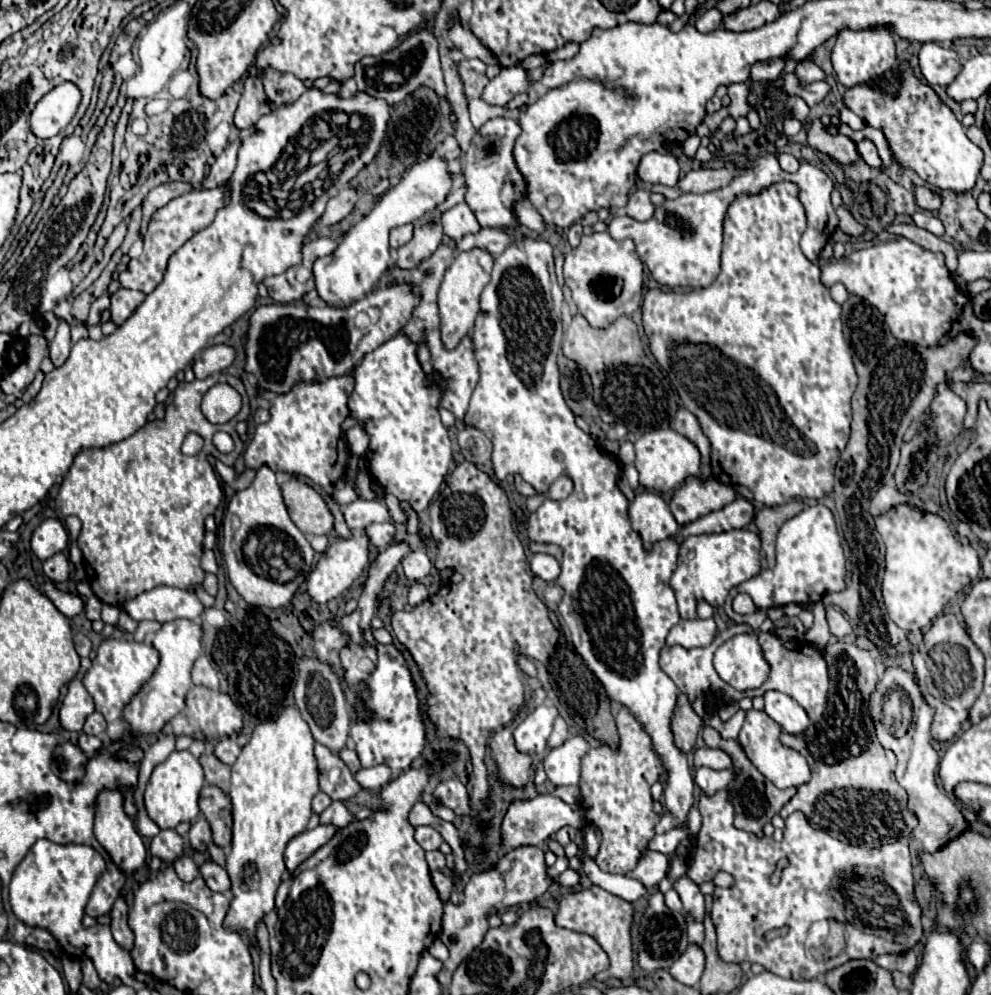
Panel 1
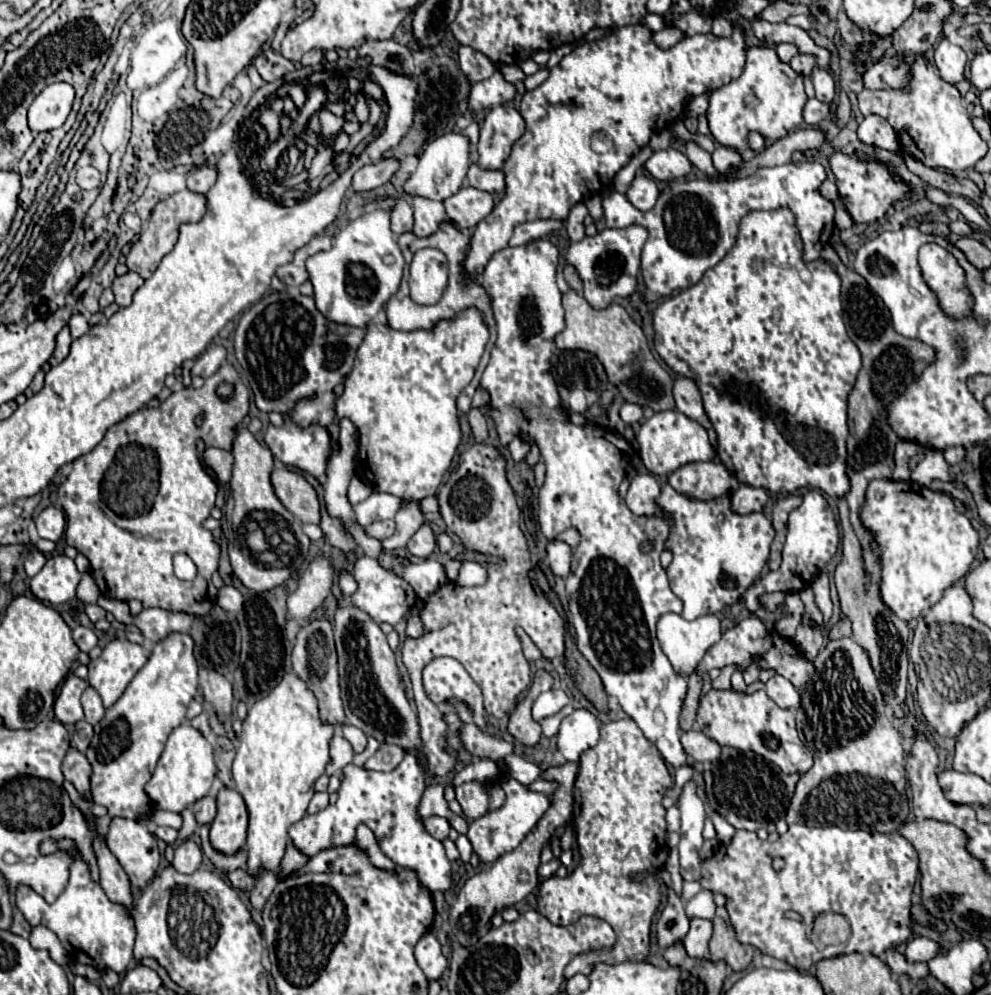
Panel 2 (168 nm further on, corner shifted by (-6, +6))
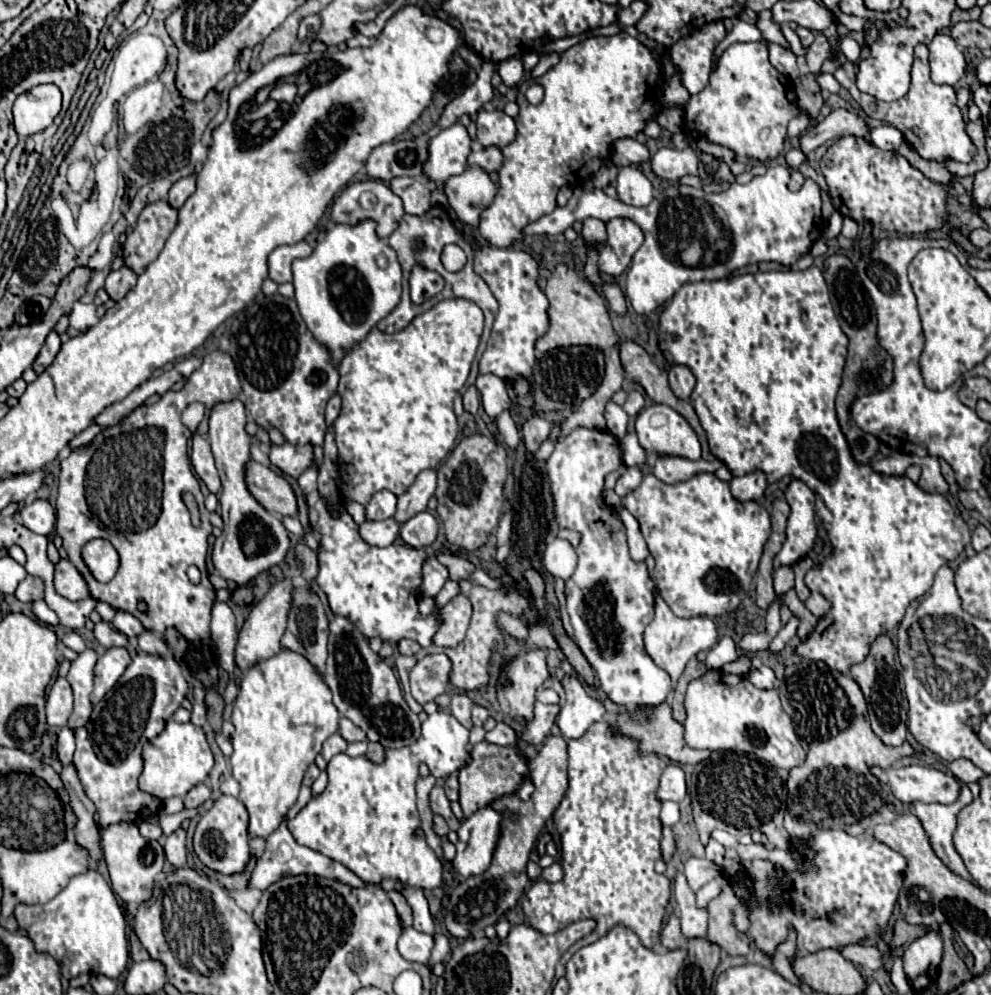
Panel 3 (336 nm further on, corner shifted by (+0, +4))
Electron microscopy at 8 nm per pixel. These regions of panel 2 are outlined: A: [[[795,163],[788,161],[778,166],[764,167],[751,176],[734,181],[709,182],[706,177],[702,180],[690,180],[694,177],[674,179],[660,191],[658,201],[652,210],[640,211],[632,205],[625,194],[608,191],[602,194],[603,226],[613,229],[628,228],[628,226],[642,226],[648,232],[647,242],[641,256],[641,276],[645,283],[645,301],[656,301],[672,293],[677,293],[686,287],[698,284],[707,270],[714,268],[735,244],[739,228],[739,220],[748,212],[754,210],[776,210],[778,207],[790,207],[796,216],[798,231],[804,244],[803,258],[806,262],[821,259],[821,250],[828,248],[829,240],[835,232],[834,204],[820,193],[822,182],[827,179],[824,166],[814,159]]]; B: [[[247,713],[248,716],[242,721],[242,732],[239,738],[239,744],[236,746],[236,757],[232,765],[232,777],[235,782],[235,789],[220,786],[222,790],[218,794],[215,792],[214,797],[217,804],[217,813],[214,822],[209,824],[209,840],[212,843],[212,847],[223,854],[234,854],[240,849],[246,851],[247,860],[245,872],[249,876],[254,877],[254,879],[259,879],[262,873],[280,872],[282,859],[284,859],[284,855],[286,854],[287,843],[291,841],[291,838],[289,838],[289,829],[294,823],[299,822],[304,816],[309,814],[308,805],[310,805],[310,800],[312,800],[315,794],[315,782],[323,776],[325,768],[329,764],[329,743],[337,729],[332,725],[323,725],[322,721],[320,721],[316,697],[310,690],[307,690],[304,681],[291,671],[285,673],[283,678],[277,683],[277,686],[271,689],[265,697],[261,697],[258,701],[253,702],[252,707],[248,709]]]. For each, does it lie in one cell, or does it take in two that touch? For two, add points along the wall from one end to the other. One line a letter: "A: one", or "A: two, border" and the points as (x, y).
A: one
B: two, border (234, 789), (241, 795), (247, 812), (246, 836), (243, 848)

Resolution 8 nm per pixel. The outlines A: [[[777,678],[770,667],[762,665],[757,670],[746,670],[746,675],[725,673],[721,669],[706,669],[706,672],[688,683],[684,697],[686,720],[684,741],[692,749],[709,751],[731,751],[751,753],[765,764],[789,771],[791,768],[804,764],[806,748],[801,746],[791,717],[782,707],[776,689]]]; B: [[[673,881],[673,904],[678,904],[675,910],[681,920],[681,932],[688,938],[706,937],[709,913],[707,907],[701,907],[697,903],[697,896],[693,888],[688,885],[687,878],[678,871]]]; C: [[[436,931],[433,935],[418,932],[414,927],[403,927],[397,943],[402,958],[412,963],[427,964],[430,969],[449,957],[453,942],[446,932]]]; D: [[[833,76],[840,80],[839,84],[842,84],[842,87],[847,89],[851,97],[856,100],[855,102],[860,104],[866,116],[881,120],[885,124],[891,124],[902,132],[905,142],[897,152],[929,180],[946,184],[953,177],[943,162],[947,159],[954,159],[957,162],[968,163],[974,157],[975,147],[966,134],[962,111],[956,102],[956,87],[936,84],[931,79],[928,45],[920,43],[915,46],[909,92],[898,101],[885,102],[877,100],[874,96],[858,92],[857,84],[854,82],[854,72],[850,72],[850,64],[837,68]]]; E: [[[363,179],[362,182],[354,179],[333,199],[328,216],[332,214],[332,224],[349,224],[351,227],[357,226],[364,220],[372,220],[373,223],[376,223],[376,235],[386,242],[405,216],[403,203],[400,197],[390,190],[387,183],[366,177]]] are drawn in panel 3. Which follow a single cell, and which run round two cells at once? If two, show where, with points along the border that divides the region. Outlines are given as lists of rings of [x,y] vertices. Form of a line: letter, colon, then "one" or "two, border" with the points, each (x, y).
A: two, border (745, 676), (757, 687), (775, 688)
B: one
C: two, border (433, 935), (434, 943), (427, 963)
D: two, border (905, 141), (925, 159), (935, 159), (942, 163)
E: one

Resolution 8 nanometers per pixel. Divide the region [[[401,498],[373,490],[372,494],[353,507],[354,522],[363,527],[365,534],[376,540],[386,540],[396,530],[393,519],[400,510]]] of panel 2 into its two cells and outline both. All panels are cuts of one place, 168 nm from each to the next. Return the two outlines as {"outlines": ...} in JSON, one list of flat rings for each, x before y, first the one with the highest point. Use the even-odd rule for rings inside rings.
{"outlines":[[[373,490,366,500,353,507,354,522,366,527,371,522,393,519,400,507,401,498]],[[382,520,377,522,371,522,371,524,363,527,365,534,370,538,375,538,376,540,386,540,393,536,394,531,396,530,395,520]]]}

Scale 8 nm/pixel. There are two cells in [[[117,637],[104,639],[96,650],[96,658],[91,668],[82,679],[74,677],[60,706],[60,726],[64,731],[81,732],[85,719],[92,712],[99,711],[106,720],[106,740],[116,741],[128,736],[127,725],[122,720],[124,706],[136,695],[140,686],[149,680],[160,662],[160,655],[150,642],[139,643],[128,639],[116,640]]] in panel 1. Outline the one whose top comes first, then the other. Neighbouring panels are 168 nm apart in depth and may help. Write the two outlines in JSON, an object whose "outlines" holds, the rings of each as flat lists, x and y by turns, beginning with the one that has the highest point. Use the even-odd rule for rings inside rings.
{"outlines":[[[117,637,104,639,96,650,96,658,86,672,82,682,92,696,95,711,99,711,106,720,106,740,116,741,128,736,127,725,122,720,124,706,136,695,140,686,149,680,160,662,160,655,150,642,139,643,128,639,116,640]],[[74,677,67,686,68,691,59,708,59,723,64,731,78,733,81,732,87,716,95,712,94,701,81,679]]]}

